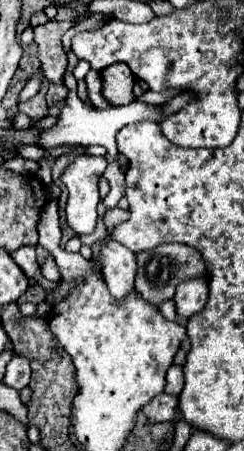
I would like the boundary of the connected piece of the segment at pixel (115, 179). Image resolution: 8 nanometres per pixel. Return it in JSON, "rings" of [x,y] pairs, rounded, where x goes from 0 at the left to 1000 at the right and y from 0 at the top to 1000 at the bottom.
{"rings":[[[303,191],[287,195],[279,204],[279,222],[270,222],[270,239],[254,239],[246,257],[238,257],[238,275],[205,288],[180,288],[164,297],[164,310],[156,319],[172,328],[221,328],[221,324],[254,324],[254,319],[410,319],[443,333],[443,377],[426,386],[426,395],[451,404],[451,430],[426,439],[426,452],[434,461],[467,461],[484,452],[484,443],[508,435],[508,421],[516,421],[516,408],[508,408],[508,381],[492,377],[492,368],[475,364],[475,341],[484,341],[484,328],[475,328],[475,293],[516,279],[516,275],[541,275],[541,271],[590,271],[590,266],[648,266],[648,235],[615,235],[615,231],[574,231],[574,226],[533,226],[516,235],[467,235],[467,239],[434,239],[426,244],[369,244],[352,239],[320,213],[311,213],[311,200]]]}

